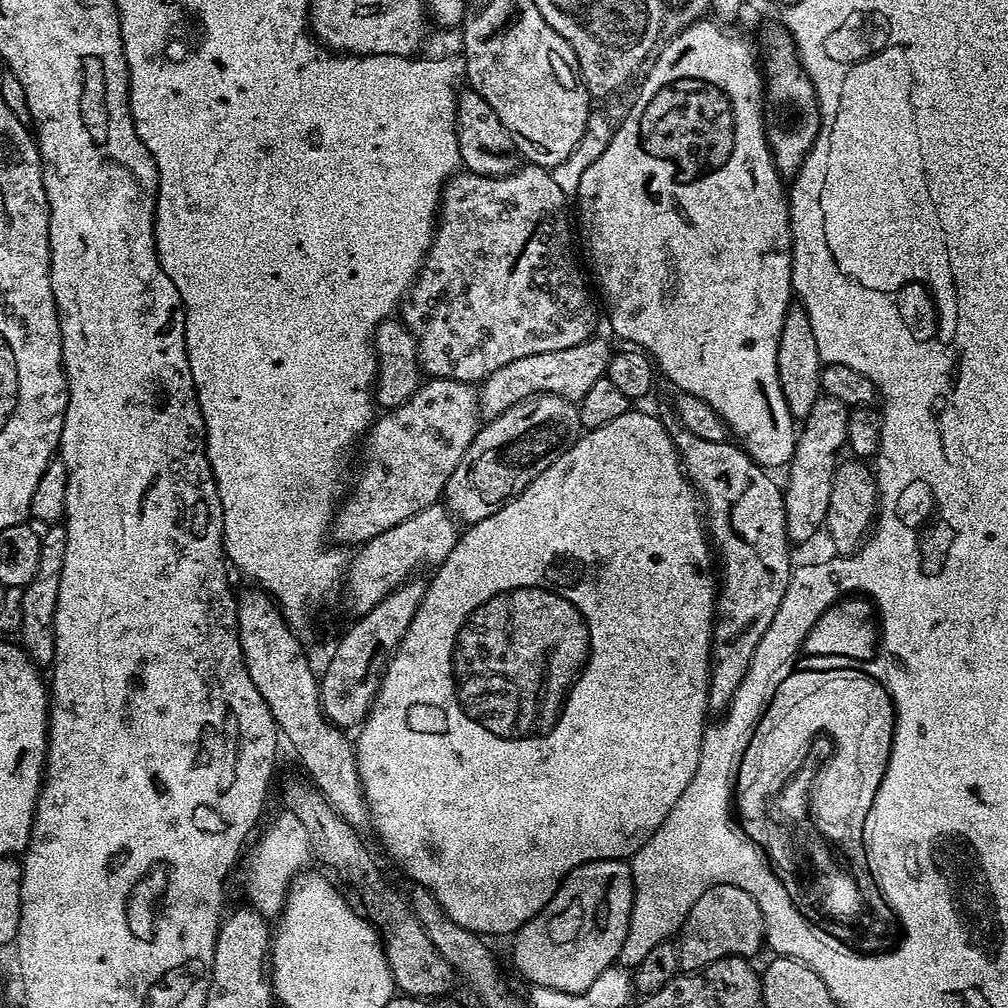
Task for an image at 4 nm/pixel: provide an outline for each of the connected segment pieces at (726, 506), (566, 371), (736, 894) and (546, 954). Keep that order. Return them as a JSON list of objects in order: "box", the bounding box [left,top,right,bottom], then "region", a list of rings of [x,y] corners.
[{"box":[663,411,794,713],"region":[[[675,411],[663,413],[664,429],[670,434],[672,444],[680,456],[680,466],[684,475],[692,481],[699,499],[702,501],[702,515],[706,521],[706,531],[710,543],[718,557],[718,591],[716,593],[716,619],[712,622],[712,673],[708,683],[708,707],[713,713],[723,713],[730,706],[732,695],[742,686],[746,670],[750,670],[750,658],[762,642],[762,634],[774,622],[778,605],[786,595],[792,577],[794,561],[788,553],[790,541],[786,530],[786,506],[779,483],[771,480],[769,473],[755,464],[735,442],[706,442],[698,434],[690,434],[676,417]]]},{"box":[478,338,614,418],"region":[[[593,338],[566,350],[546,350],[546,354],[530,354],[526,358],[518,358],[518,362],[510,362],[494,370],[494,374],[490,374],[479,385],[478,403],[481,417],[491,418],[502,414],[519,400],[539,396],[542,392],[579,402],[586,390],[594,386],[594,382],[605,379],[613,353],[614,348],[606,341]]]},{"box":[678,884,765,974],"region":[[[715,884],[698,898],[698,902],[694,902],[684,927],[678,933],[679,967],[691,974],[727,956],[752,958],[765,944],[764,919],[762,910],[758,910],[758,902],[754,902],[746,890],[738,890],[738,886]]]},{"box":[512,860,632,994],"region":[[[591,860],[575,868],[560,888],[550,898],[547,906],[537,916],[530,918],[515,933],[512,944],[512,960],[516,968],[529,980],[529,985],[550,990],[562,990],[566,994],[584,992],[586,986],[594,983],[594,978],[602,970],[613,967],[619,961],[622,942],[630,926],[632,909],[632,866],[623,860]]]}]

